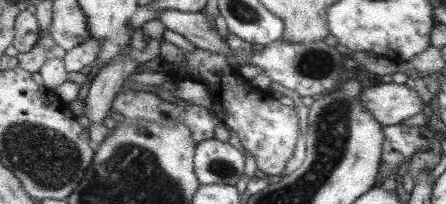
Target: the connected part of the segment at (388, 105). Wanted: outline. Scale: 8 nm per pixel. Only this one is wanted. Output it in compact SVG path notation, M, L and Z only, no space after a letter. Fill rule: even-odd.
M384 82L373 87L365 88L360 103L372 112L372 115L383 125L391 126L402 123L406 118L417 116L419 112L427 111L417 90L409 88L404 84Z

